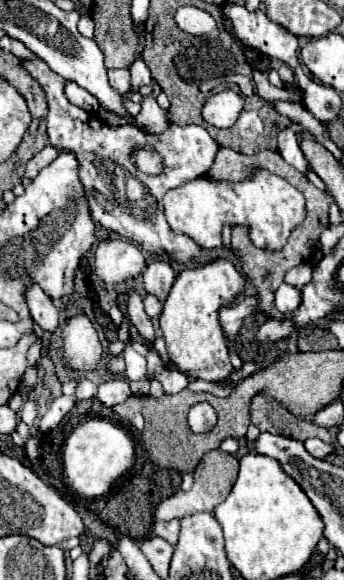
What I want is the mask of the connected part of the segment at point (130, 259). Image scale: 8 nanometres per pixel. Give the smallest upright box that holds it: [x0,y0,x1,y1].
[95,241,145,283]

